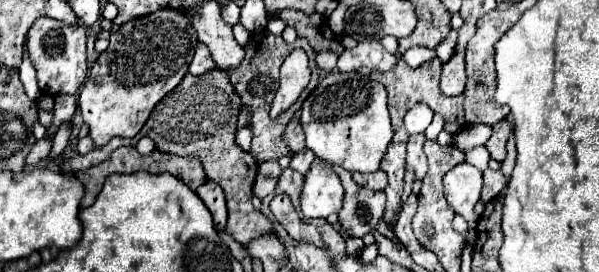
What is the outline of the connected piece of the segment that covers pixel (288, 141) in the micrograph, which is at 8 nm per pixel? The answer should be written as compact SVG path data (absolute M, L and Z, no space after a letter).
M292 117L292 121L284 127L284 145L290 149L290 153L300 153L306 149L304 131L298 117Z

